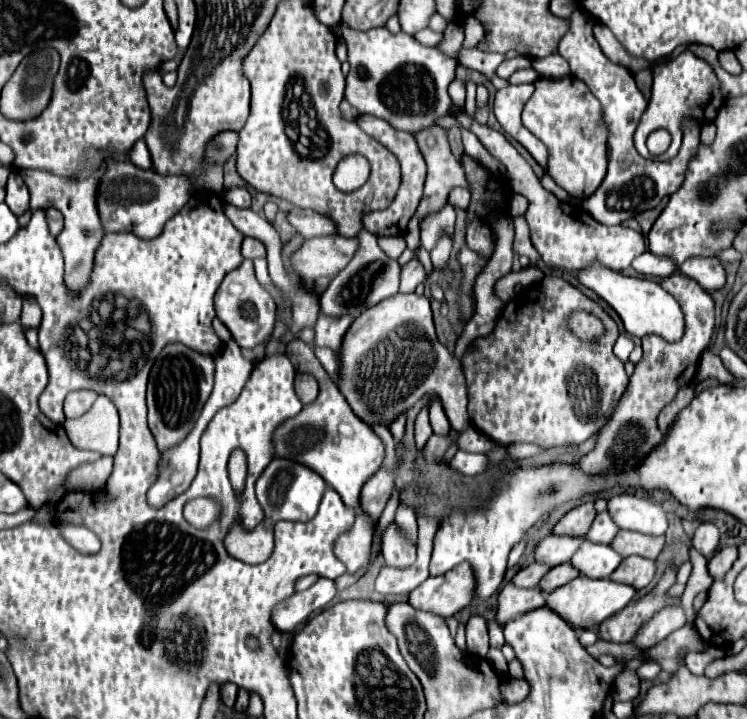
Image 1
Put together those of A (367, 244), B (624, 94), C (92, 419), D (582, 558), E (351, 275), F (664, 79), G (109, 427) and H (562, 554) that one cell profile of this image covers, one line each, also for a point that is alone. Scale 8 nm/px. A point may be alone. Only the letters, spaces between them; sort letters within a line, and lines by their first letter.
A E
B
C G
D
F
H

